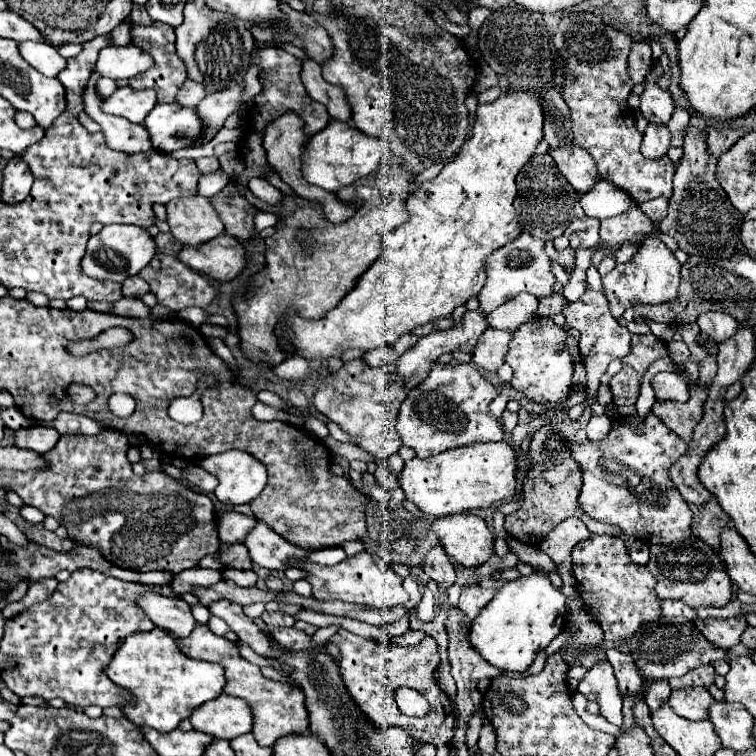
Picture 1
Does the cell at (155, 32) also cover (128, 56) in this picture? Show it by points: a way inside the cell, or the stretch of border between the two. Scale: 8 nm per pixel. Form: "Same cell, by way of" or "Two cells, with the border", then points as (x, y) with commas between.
Two cells, with the border (129, 80), (134, 75), (147, 71), (154, 64), (152, 56), (148, 55), (145, 50), (135, 45), (130, 45)

